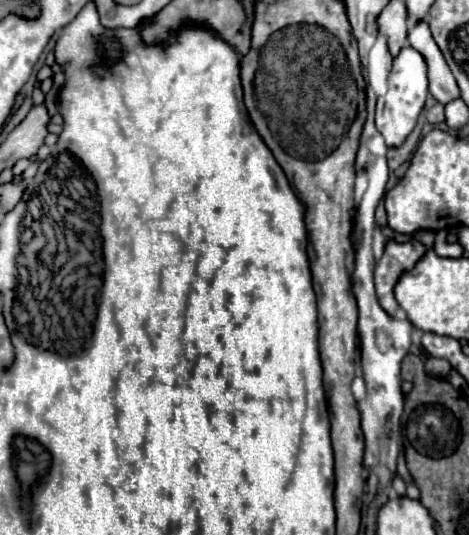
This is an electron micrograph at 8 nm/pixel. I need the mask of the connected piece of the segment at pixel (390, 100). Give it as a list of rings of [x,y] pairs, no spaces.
[[[406,46],[400,50],[398,58],[394,60],[394,68],[388,78],[388,92],[384,98],[378,100],[378,106],[376,106],[376,128],[384,136],[386,146],[398,148],[406,140],[406,136],[414,130],[418,116],[424,108],[426,94],[428,94],[426,62],[416,50]]]

